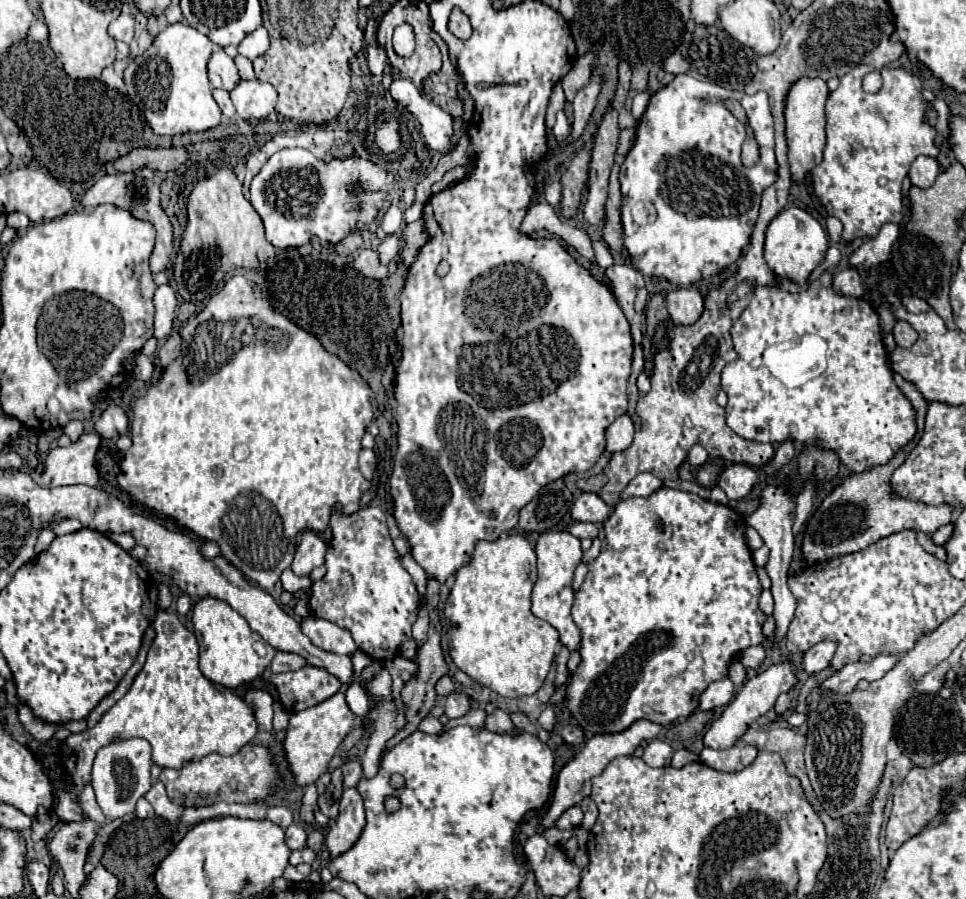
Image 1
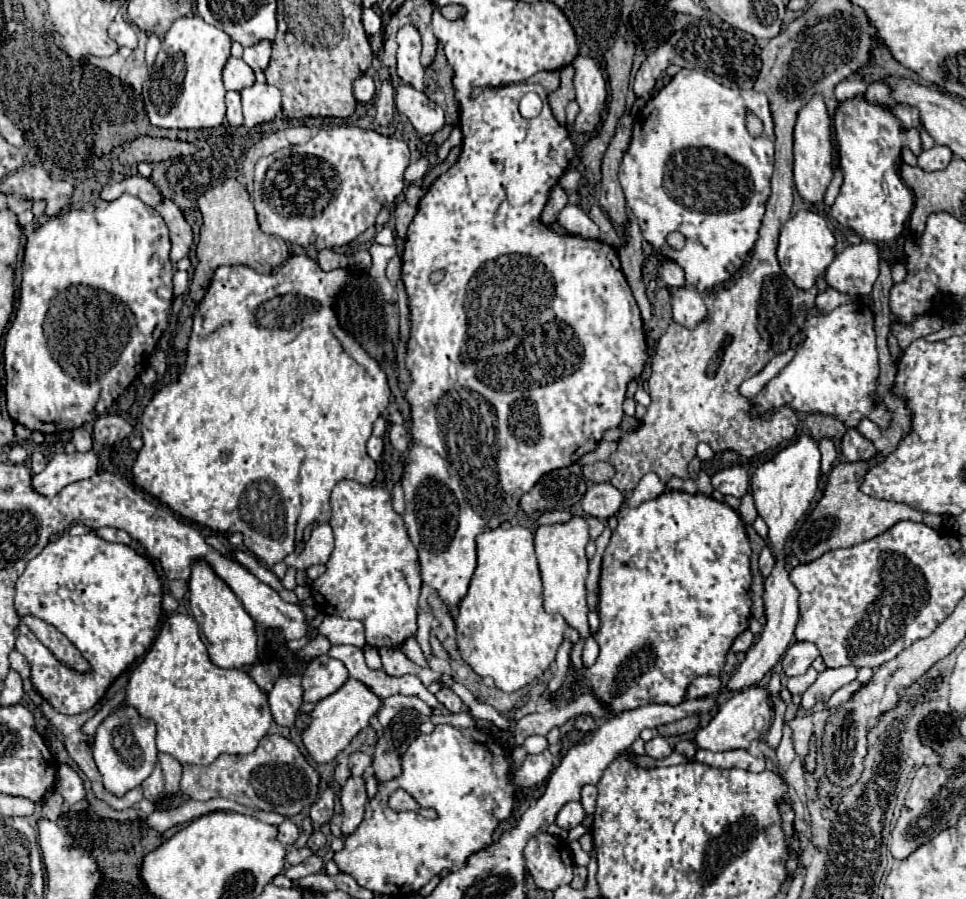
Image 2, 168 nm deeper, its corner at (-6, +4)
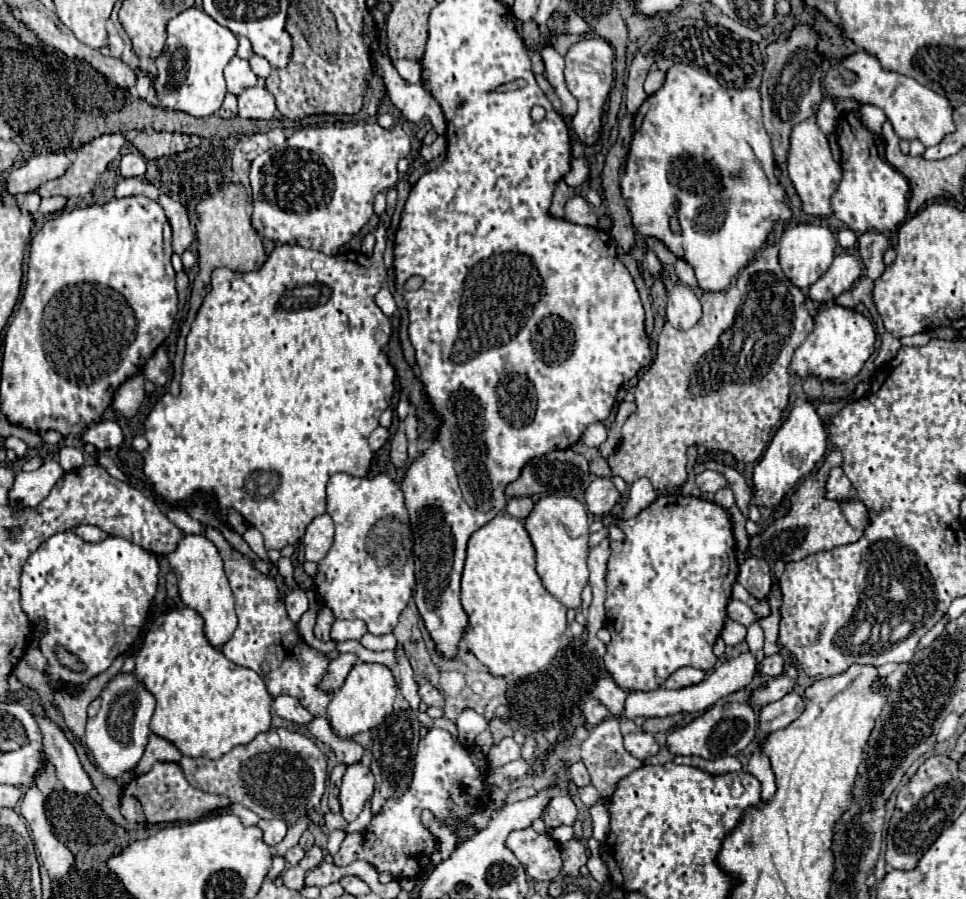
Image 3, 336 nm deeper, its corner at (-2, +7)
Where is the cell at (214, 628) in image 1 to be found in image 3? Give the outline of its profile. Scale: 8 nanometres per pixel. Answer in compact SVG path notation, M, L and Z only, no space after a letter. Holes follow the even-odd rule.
M186 534L178 544L176 552L168 554L170 568L178 576L178 590L182 602L196 610L204 618L204 636L214 648L222 648L234 634L238 626L238 618L234 612L234 594L230 590L228 578L224 574L222 558L216 546L206 536L192 536Z

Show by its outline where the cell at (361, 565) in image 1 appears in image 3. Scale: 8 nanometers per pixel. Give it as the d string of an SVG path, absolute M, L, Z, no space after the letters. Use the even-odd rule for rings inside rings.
M334 474L328 480L326 492L326 512L336 524L336 534L328 554L318 562L314 576L316 592L322 604L332 610L334 618L358 618L366 622L370 634L390 634L416 586L412 560L414 540L402 490L398 482L384 474L376 478Z

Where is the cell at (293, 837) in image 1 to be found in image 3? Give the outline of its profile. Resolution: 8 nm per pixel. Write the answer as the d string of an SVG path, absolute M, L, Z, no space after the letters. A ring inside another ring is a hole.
M260 820L258 826L262 828L264 842L268 846L276 846L278 842L282 842L282 838L286 836L286 830L288 830L286 822L282 822L282 820Z

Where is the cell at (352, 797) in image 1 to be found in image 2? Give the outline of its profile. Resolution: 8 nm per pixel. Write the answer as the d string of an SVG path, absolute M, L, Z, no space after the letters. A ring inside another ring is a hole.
M350 777L342 791L340 791L340 801L342 801L342 833L350 835L362 821L364 807L366 807L366 783L362 777Z

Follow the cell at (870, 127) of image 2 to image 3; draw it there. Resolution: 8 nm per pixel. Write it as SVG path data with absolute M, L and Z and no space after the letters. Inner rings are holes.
M842 112L836 124L838 144L842 150L840 166L842 166L842 182L838 190L830 198L832 212L838 220L842 220L856 234L864 232L890 232L898 224L906 220L908 214L908 180L894 170L886 160L878 154L878 136L870 132L860 112Z

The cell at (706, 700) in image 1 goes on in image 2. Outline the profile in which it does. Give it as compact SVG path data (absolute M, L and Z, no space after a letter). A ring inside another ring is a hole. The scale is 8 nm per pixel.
M696 677L688 689L686 689L686 697L688 699L698 699L698 697L708 697L708 695L714 695L722 689L722 683L720 683L720 677Z

